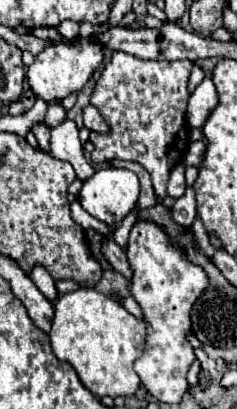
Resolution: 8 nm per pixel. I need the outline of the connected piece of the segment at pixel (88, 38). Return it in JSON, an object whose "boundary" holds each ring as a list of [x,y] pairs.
{"boundary":[[[86,22],[80,26],[78,42],[68,44],[68,42],[64,42],[62,34],[56,28],[34,28],[32,34],[36,38],[46,40],[48,46],[40,54],[36,54],[34,64],[26,72],[32,92],[46,102],[58,102],[58,100],[66,98],[70,92],[78,92],[104,60],[104,46],[98,46],[98,42],[94,40],[94,34],[102,34],[102,30],[110,30],[110,24],[106,22],[102,26],[92,26]]]}

